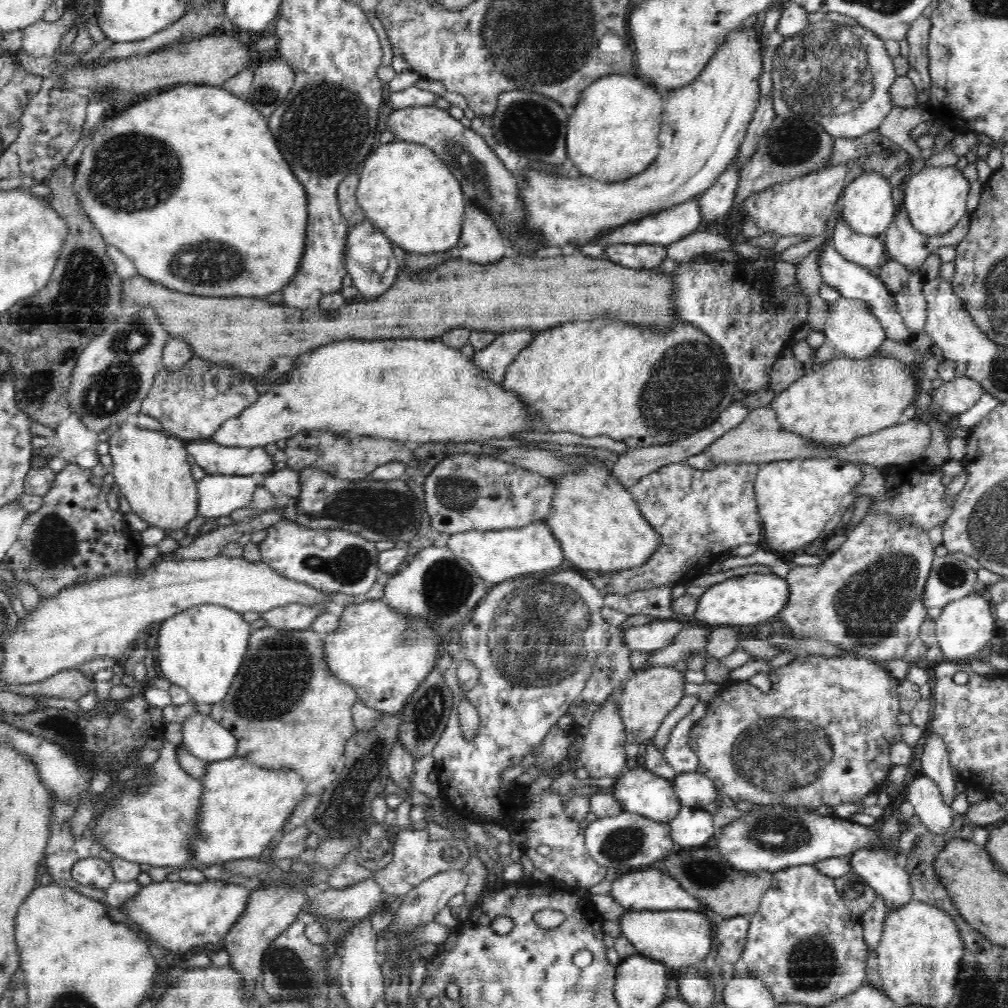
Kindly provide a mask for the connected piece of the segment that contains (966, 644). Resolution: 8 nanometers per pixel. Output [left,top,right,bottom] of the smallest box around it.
[935,592,996,662]

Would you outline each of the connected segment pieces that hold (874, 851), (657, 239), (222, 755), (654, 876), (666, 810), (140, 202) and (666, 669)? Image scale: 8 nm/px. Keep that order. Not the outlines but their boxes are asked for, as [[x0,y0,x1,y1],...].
[[848,845,914,910],[600,198,703,247],[181,713,239,763],[611,867,707,912],[613,762,681,824],[73,86,308,296],[617,665,685,744]]

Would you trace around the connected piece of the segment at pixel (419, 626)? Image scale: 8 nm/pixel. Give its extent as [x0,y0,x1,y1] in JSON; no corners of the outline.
[323,598,446,715]

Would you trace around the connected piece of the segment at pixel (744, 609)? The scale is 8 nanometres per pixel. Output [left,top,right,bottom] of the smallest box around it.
[694,572,788,627]

